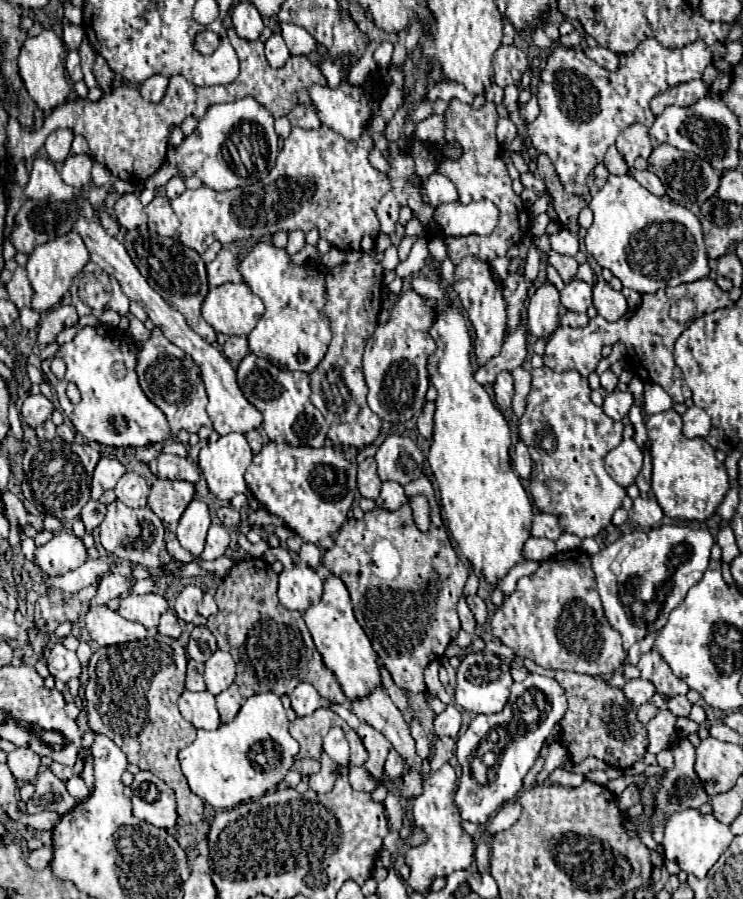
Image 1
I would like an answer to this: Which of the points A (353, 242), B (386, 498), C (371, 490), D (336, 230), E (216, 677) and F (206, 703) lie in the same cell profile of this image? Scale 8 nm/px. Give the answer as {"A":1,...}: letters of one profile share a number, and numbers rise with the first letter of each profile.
{"A":1,"B":2,"C":3,"D":1,"E":4,"F":5}

